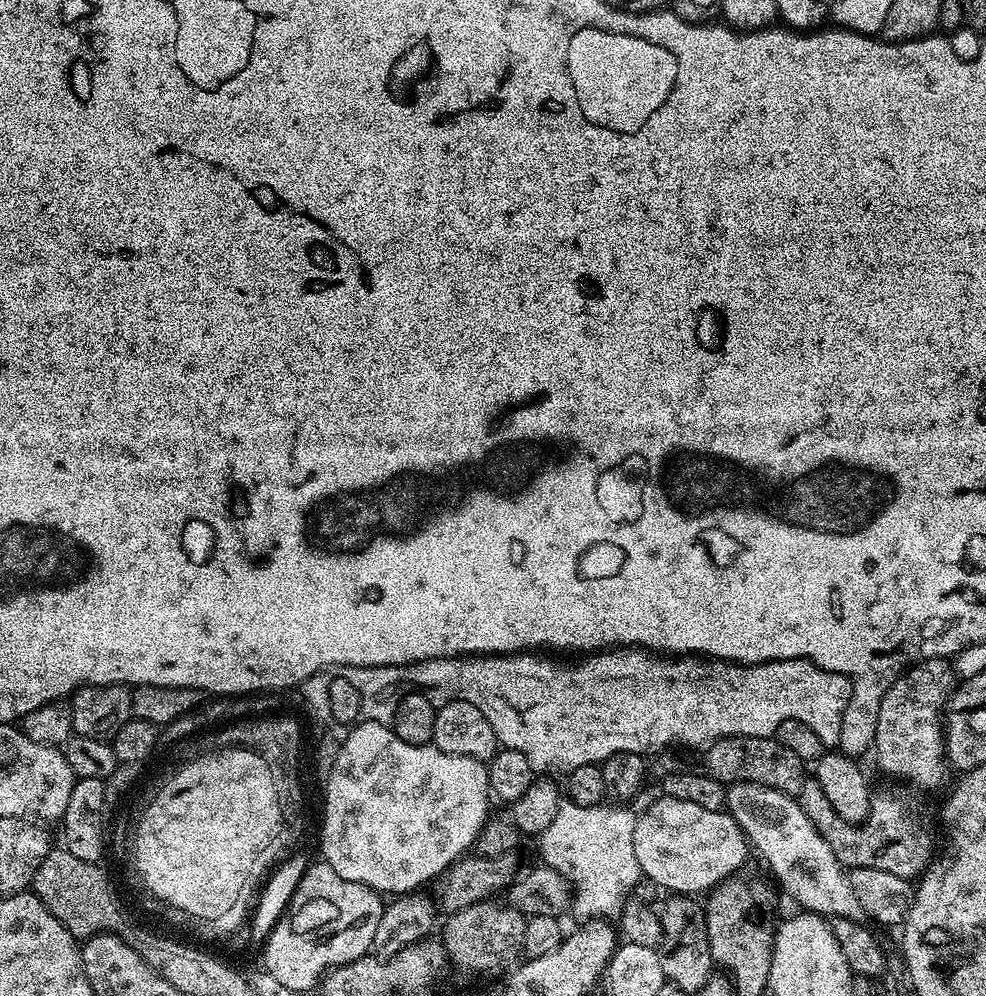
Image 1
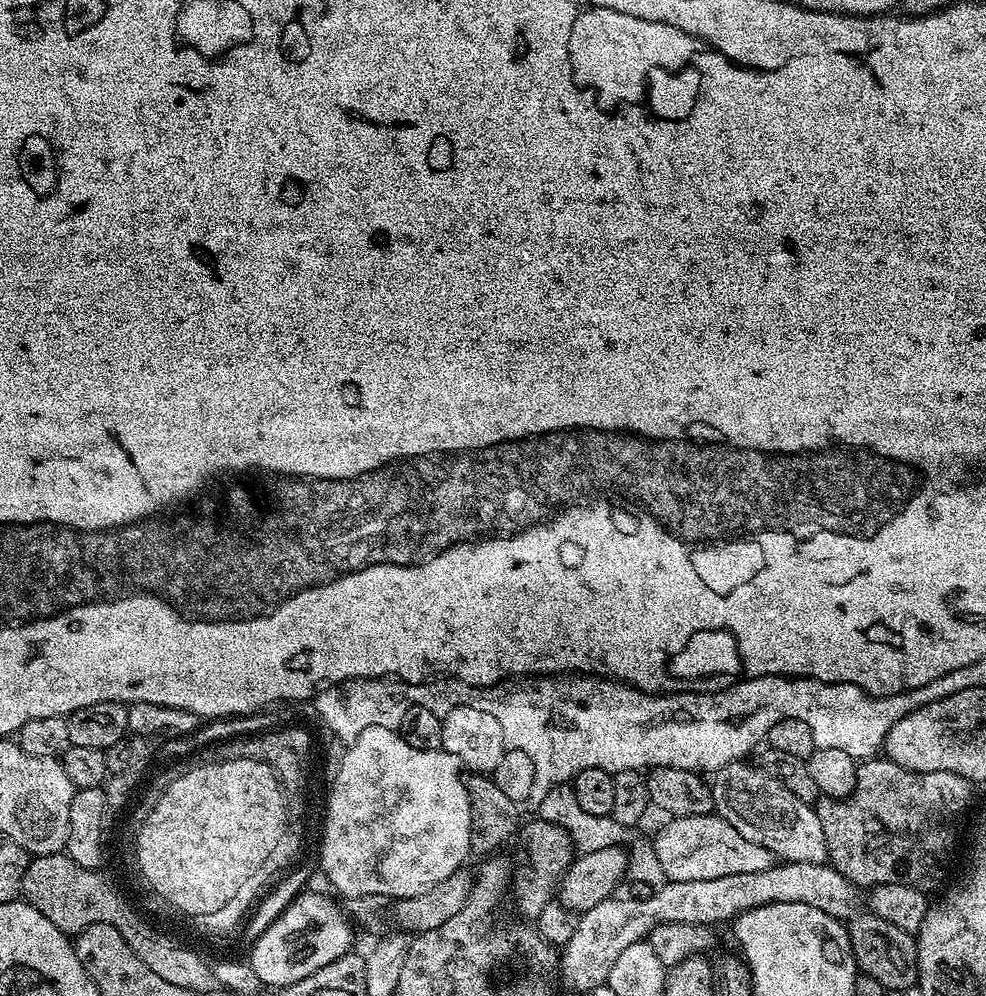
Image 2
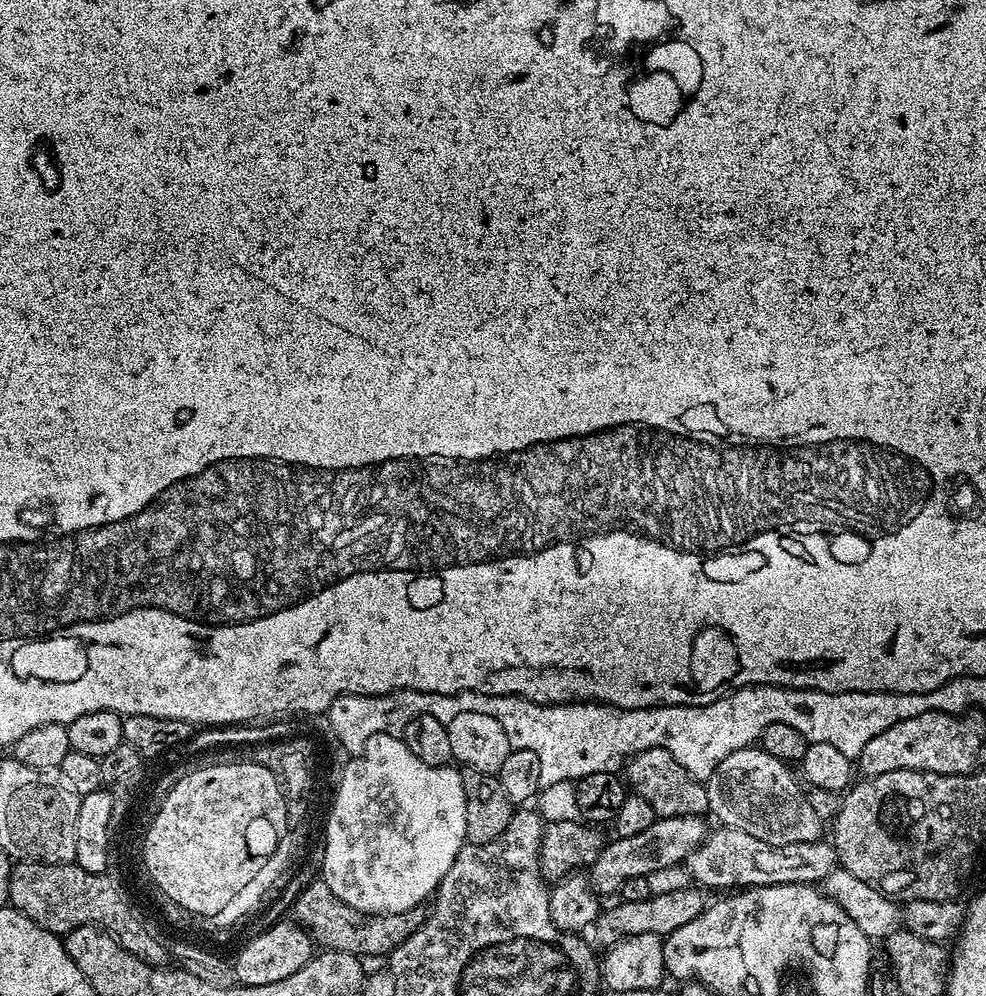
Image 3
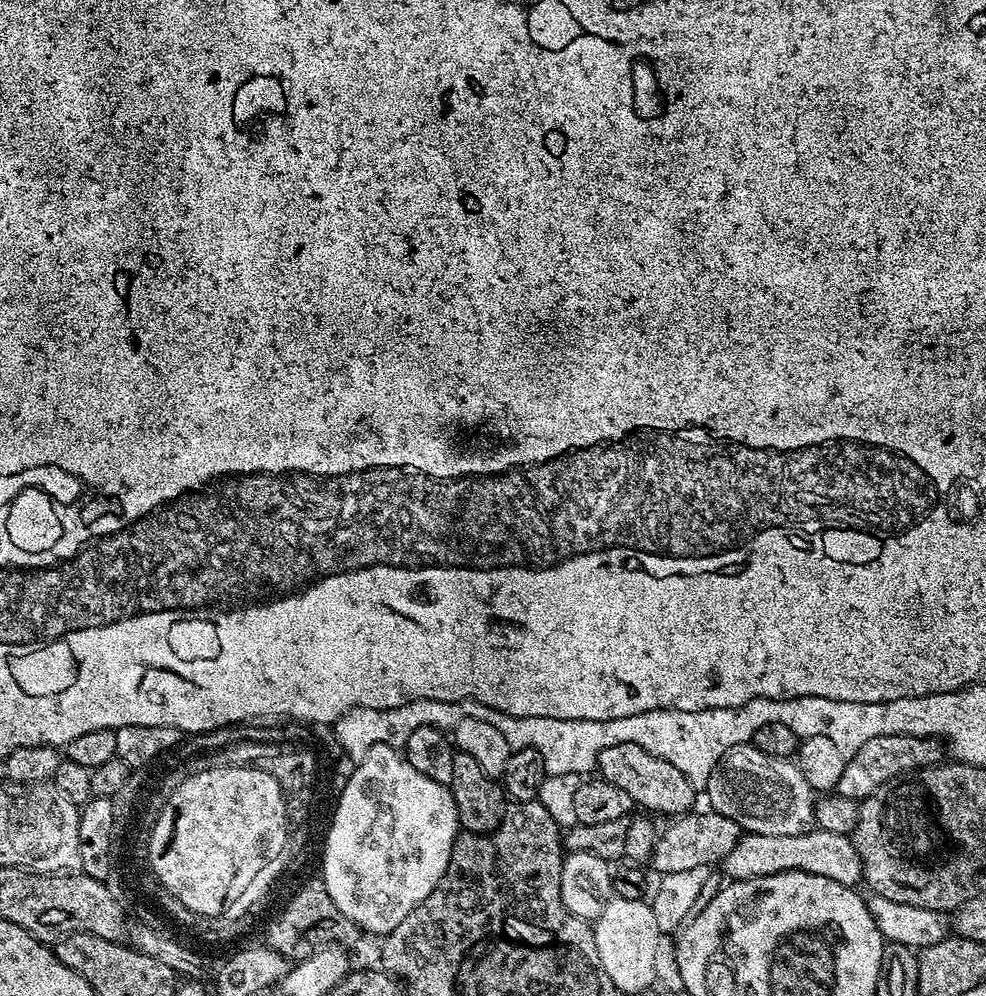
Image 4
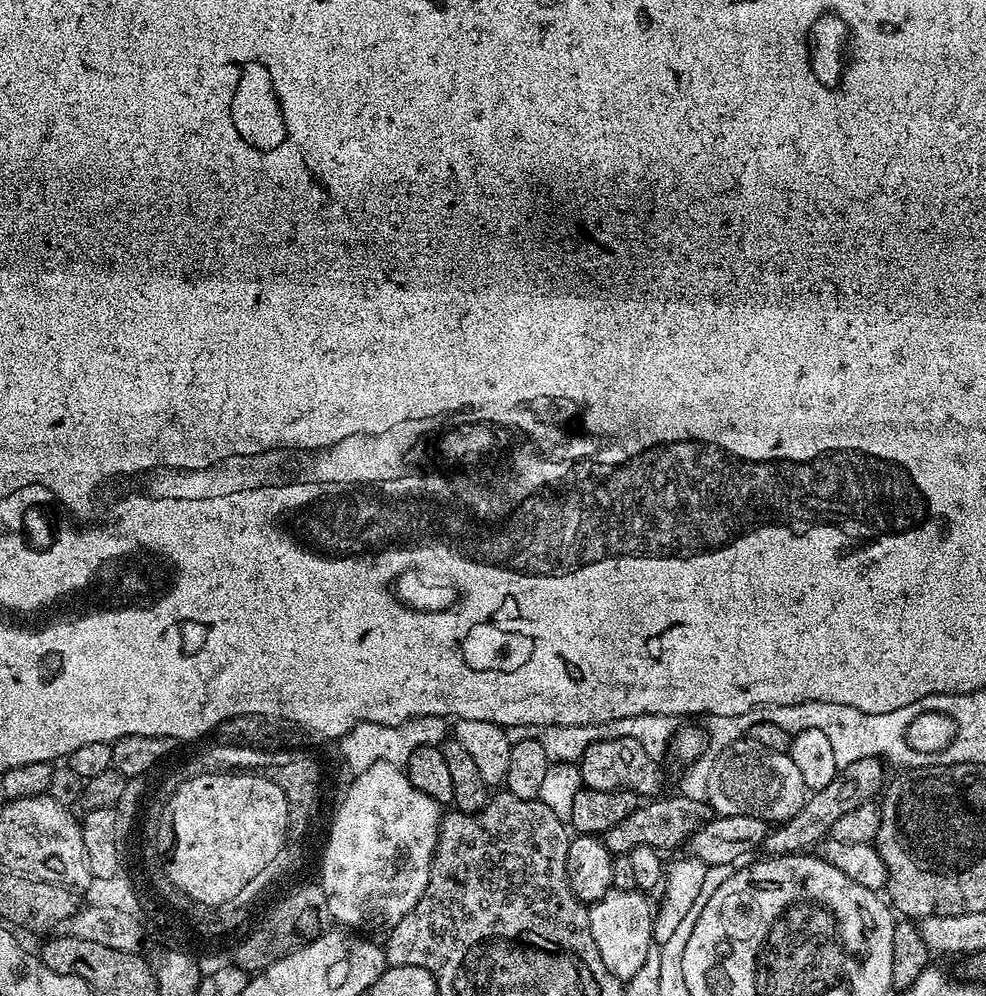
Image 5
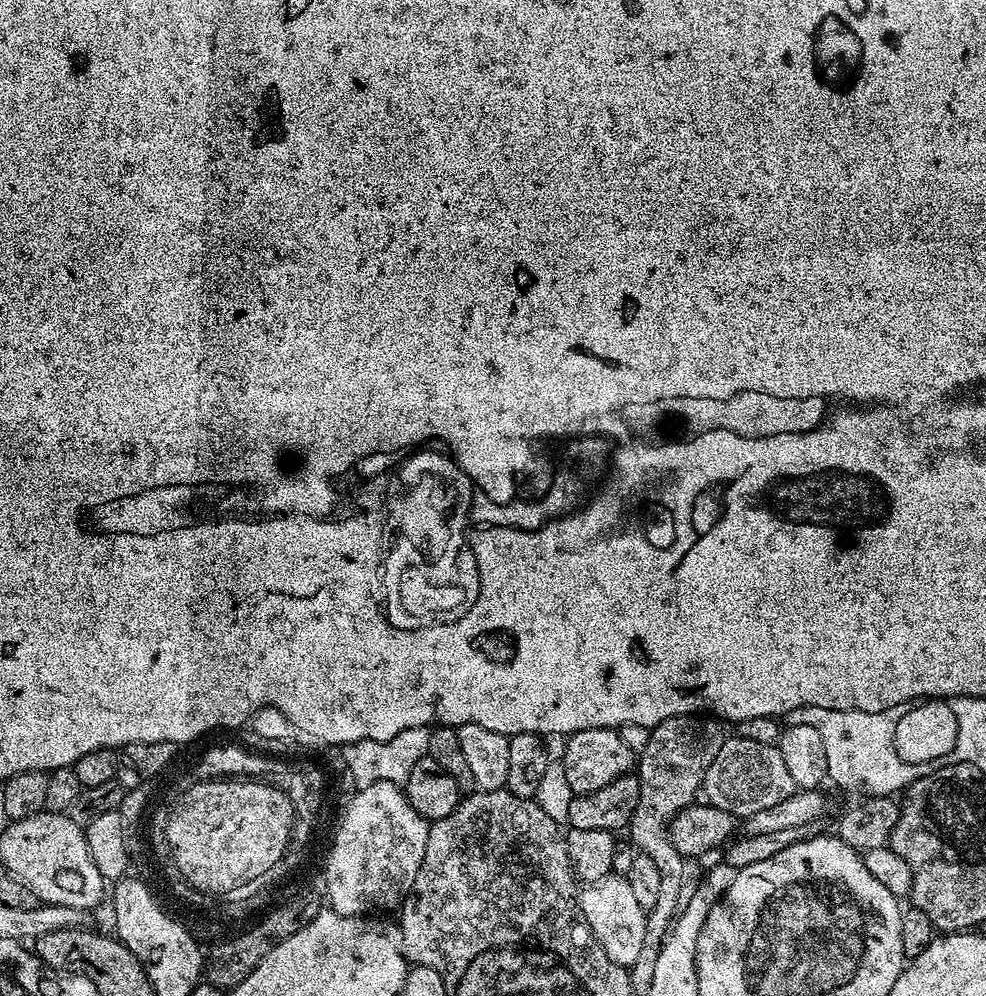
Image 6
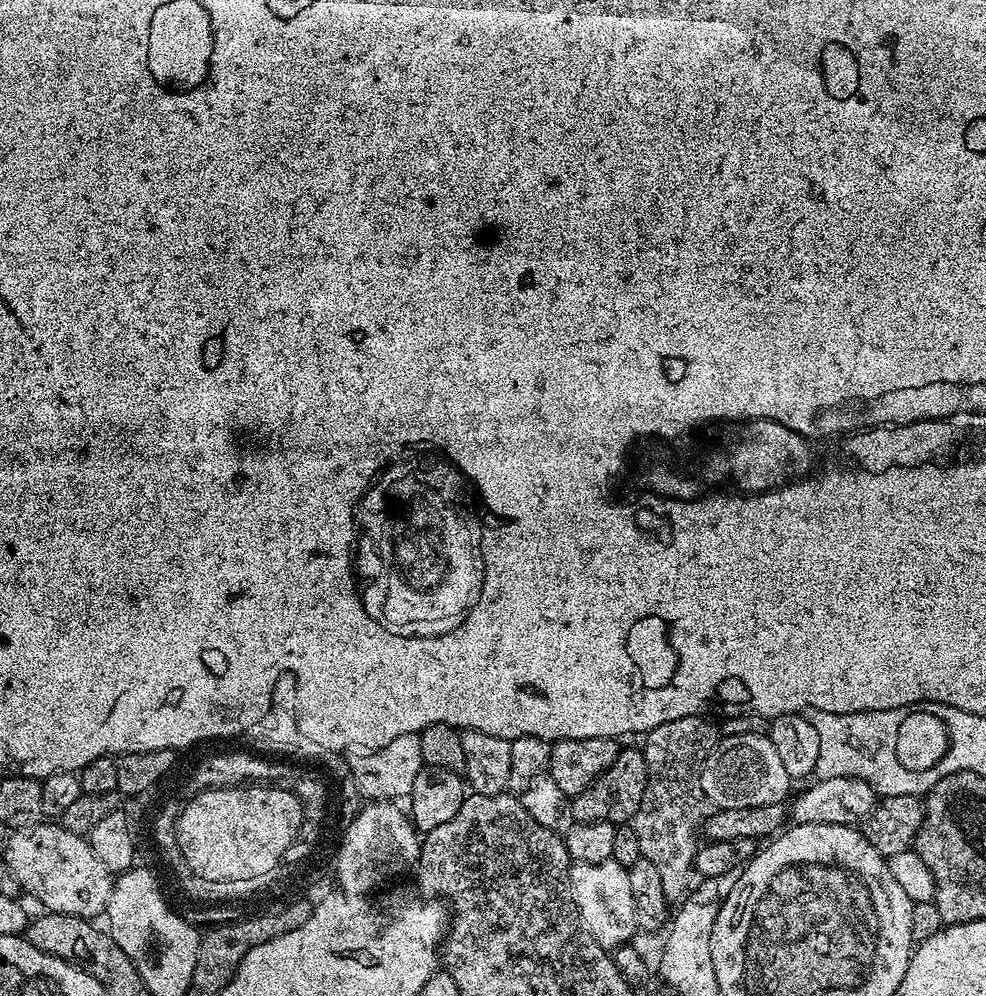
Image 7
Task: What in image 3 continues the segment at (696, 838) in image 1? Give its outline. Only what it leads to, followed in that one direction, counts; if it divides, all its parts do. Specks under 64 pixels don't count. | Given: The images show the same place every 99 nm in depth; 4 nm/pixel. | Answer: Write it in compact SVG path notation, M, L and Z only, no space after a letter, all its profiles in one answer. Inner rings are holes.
M720 826L717 829L717 832L716 829L709 831L686 861L687 875L705 889L743 890L775 884L809 884L829 876L838 867L836 850L824 838L797 844L771 844L737 828Z

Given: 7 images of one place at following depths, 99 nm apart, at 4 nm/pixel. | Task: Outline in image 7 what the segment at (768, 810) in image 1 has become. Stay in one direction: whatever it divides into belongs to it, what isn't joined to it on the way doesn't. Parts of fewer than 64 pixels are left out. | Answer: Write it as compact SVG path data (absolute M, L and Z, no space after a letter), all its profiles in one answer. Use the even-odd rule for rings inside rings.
M758 734L723 737L701 766L704 799L716 808L749 808L778 804L789 799L788 787L793 787L793 784L792 777L786 774L772 743L767 736Z

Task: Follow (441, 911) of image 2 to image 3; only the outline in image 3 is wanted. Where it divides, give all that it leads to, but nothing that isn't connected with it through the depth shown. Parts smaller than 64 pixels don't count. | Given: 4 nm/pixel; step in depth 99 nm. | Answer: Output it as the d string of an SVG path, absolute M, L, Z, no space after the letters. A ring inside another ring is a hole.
M316 878L306 885L300 892L294 904L290 908L295 923L299 924L305 932L309 933L321 949L333 952L349 952L352 956L367 958L367 956L387 957L418 926L425 918L426 912L423 907L412 908L402 914L386 914L385 916L368 916L364 912L354 910L354 906L346 906L326 886L323 879Z

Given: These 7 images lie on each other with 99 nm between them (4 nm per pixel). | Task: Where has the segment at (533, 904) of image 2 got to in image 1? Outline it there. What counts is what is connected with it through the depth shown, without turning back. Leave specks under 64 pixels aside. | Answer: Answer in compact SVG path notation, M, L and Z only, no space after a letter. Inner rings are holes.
M483 900L480 904L471 904L470 906L466 906L462 910L458 910L457 912L451 913L447 917L448 921L444 924L444 936L442 935L442 943L444 945L444 949L448 951L449 961L453 965L456 964L461 968L464 972L473 972L476 976L496 976L499 972L502 974L507 973L509 969L513 967L521 959L522 953L524 951L524 922L526 917L522 915L520 911L516 908L511 908L507 902L500 902L500 904L496 904L497 902L493 902L492 900Z

